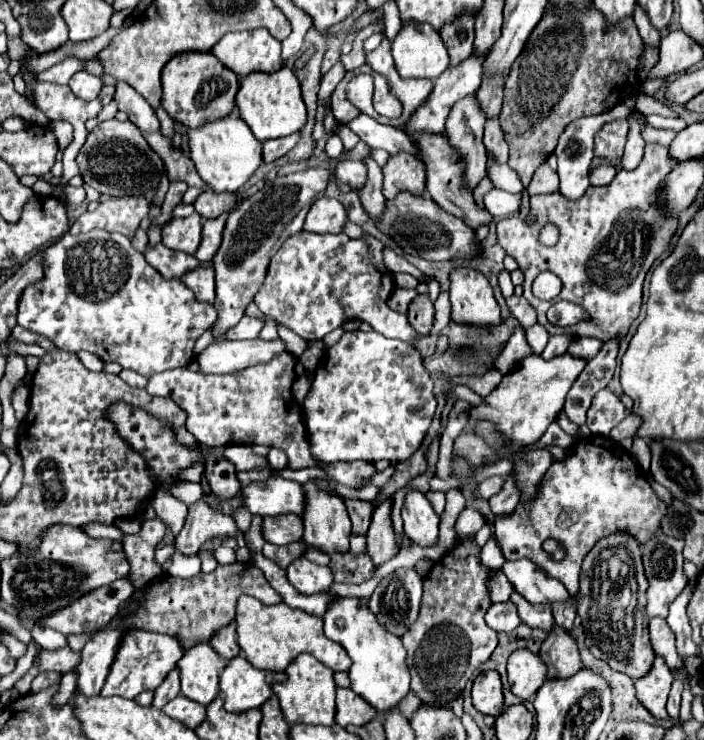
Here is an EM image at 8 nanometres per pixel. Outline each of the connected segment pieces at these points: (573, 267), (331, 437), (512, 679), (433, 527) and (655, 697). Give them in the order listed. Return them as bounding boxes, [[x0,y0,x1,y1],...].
[[498,143,678,341],[302,331,436,463],[508,651,546,699],[402,491,440,547],[636,657,672,721]]

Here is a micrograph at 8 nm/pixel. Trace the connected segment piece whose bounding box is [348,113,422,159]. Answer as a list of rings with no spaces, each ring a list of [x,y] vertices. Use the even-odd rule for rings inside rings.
[[[360,115],[356,117],[352,123],[348,123],[348,127],[370,147],[374,149],[384,149],[390,155],[398,155],[400,151],[408,151],[408,155],[416,155],[420,157],[420,151],[416,147],[416,141],[412,137],[408,137],[402,131],[396,131],[394,127],[388,125],[380,125],[376,119],[368,117],[368,115]]]

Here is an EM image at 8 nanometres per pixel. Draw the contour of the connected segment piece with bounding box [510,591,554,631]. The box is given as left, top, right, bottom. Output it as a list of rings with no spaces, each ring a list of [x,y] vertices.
[[[516,591],[512,593],[510,601],[518,607],[518,615],[526,625],[538,627],[538,629],[544,629],[544,631],[550,631],[554,627],[552,609],[548,605],[532,605],[526,599],[520,599],[520,595],[516,595]]]

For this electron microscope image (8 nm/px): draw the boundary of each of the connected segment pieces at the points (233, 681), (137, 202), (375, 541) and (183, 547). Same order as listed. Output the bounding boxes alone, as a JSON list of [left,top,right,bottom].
[[220,655,286,711],[70,197,152,237],[368,499,398,567],[174,501,244,555]]

